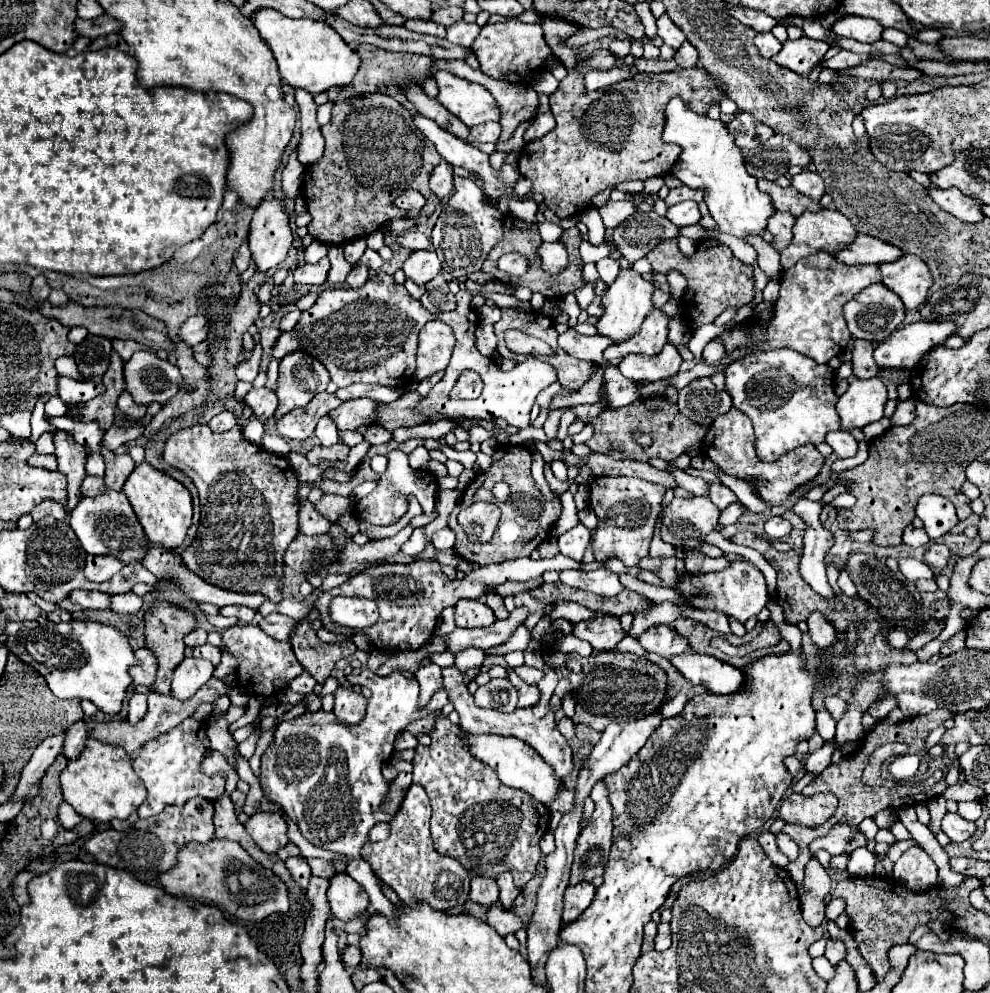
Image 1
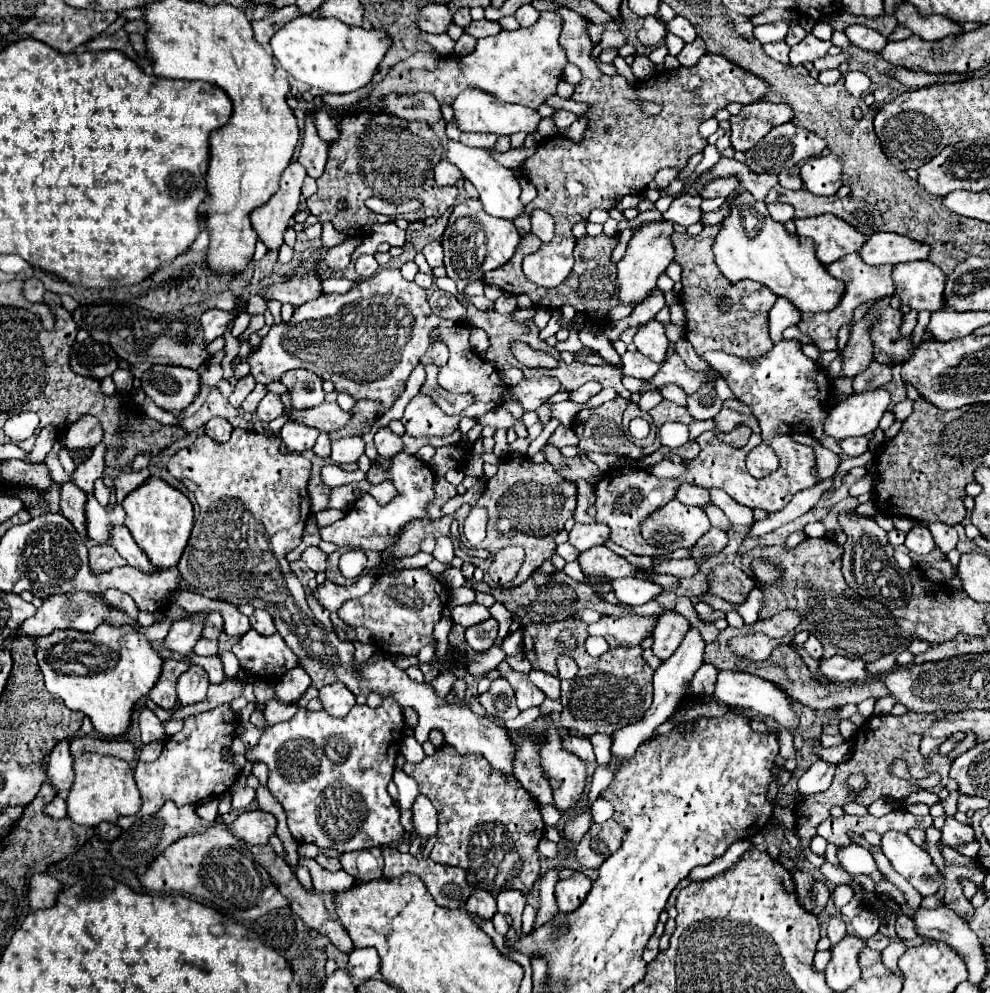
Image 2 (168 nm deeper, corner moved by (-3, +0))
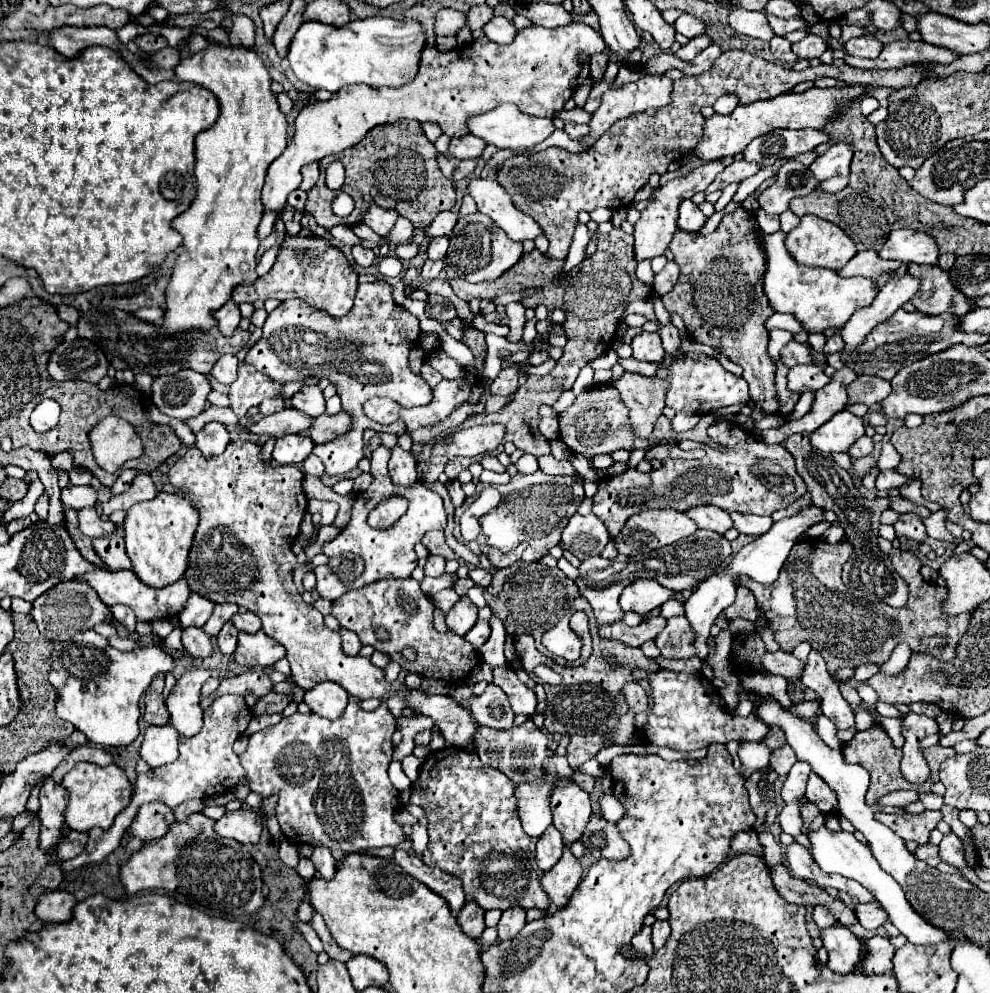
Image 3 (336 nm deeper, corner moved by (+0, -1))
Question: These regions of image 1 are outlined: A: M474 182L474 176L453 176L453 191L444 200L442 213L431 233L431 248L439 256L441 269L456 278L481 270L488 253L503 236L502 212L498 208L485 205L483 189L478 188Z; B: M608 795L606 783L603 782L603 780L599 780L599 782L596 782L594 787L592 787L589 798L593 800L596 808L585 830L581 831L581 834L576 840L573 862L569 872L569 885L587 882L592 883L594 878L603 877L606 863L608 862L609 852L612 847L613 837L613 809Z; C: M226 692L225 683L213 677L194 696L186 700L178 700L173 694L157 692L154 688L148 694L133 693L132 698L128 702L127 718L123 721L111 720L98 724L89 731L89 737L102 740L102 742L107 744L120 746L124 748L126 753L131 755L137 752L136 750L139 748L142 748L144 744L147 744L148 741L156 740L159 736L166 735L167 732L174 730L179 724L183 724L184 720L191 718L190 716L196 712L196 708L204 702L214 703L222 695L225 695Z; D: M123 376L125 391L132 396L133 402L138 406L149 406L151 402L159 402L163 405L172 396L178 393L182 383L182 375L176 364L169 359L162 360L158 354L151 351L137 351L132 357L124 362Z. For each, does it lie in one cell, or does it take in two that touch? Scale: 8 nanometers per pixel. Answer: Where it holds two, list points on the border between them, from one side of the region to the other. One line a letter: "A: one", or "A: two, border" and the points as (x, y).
A: one
B: one
C: two, border (147, 694), (145, 714), (133, 723), (125, 718)
D: one

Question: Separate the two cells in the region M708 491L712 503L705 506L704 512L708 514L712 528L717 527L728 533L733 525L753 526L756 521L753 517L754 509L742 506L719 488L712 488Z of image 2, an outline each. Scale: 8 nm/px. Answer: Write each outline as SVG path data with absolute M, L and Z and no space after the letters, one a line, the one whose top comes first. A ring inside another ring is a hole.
M712 488L709 491L712 503L723 510L723 514L727 516L731 525L739 525L741 527L751 527L756 521L753 517L754 509L742 506L726 492L719 488Z
M713 503L707 504L704 512L708 514L709 523L711 524L712 528L717 527L726 533L733 528L733 525L731 525L727 516L723 514L723 510L718 508L718 506L715 506Z

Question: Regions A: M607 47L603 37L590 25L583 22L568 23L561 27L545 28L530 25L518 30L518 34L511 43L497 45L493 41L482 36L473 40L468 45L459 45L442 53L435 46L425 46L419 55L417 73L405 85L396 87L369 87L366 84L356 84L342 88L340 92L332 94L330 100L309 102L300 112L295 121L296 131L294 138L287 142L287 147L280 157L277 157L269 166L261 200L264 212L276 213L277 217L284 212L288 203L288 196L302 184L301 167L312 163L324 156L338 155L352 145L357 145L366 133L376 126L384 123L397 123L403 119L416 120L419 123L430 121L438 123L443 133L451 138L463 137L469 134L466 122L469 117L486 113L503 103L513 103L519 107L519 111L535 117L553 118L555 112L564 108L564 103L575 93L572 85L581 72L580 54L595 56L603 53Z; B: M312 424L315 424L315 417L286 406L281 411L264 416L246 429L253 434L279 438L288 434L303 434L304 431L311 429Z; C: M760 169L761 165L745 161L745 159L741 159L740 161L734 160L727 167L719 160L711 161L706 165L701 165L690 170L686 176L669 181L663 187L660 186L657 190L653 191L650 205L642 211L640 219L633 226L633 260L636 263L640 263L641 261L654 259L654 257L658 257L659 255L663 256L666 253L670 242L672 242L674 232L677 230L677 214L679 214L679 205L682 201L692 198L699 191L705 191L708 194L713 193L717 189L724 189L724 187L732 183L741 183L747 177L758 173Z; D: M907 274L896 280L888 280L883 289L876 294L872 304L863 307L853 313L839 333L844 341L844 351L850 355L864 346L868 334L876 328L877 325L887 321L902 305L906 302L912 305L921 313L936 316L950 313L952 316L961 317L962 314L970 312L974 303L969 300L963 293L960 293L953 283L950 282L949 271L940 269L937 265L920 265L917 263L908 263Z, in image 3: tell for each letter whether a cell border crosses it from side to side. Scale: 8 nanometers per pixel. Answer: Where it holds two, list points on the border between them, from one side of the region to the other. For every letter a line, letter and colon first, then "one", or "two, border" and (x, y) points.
A: one
B: one
C: two, border (725, 167), (707, 185), (705, 190)
D: two, border (906, 275), (914, 277), (918, 282), (917, 290), (910, 297), (909, 301)

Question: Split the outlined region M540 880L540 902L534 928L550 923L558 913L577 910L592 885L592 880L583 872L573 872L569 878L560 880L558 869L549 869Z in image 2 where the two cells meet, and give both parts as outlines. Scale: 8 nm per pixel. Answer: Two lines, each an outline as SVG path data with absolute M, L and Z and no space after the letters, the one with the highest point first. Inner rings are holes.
M549 869L540 880L540 902L539 909L536 911L537 918L534 923L534 928L542 927L545 923L550 923L550 920L554 919L555 915L560 913L555 897L555 886L558 880L560 880L558 869Z
M573 872L569 878L558 880L555 897L560 913L570 913L581 906L591 888L590 880L583 872Z

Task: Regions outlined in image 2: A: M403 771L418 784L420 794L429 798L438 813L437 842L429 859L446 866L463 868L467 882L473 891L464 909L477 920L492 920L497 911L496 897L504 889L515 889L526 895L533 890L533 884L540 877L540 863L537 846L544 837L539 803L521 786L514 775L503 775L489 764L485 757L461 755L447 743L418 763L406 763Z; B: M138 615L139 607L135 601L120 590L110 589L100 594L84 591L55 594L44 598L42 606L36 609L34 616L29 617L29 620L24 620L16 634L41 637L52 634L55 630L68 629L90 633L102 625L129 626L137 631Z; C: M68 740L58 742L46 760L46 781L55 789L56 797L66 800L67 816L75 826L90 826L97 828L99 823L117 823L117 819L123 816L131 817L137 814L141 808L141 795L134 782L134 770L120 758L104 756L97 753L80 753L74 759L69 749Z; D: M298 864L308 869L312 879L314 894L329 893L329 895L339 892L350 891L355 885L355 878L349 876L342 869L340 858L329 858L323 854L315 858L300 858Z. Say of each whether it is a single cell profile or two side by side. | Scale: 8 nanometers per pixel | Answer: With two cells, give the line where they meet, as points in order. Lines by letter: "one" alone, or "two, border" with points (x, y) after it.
A: two, border (473, 890), (475, 888), (482, 888), (496, 896)
B: two, border (100, 594), (99, 596), (112, 606), (125, 611), (131, 617), (137, 619)
C: two, border (74, 759), (72, 762), (73, 781), (66, 800)
D: two, border (313, 859), (320, 866), (328, 870), (337, 871), (341, 869)

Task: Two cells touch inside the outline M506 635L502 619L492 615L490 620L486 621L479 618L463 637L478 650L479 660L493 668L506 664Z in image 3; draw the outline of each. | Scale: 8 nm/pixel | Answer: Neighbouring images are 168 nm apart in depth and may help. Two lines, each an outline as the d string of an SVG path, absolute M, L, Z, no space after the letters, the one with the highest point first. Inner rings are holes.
M494 615L490 617L488 624L491 627L491 634L488 641L478 649L478 655L481 662L493 668L506 664L505 638L507 632L502 619Z
M479 618L474 624L474 627L464 635L464 639L471 643L474 649L480 649L486 641L488 641L491 634L491 627L488 624L488 620L482 620Z

